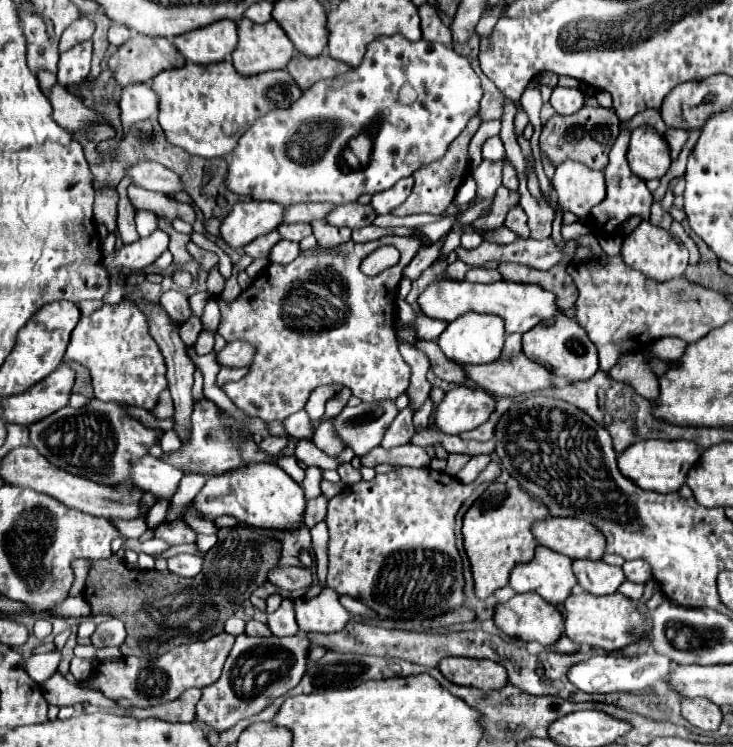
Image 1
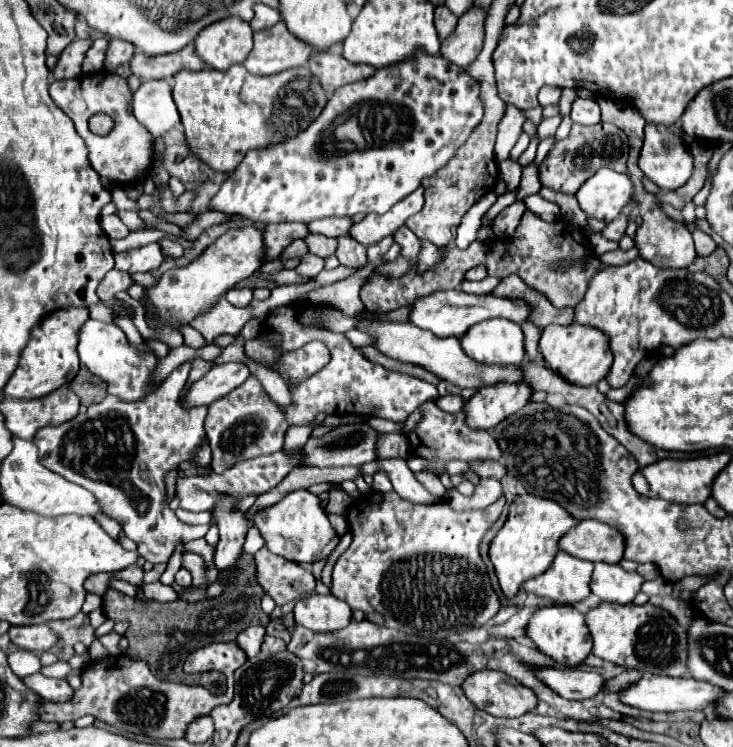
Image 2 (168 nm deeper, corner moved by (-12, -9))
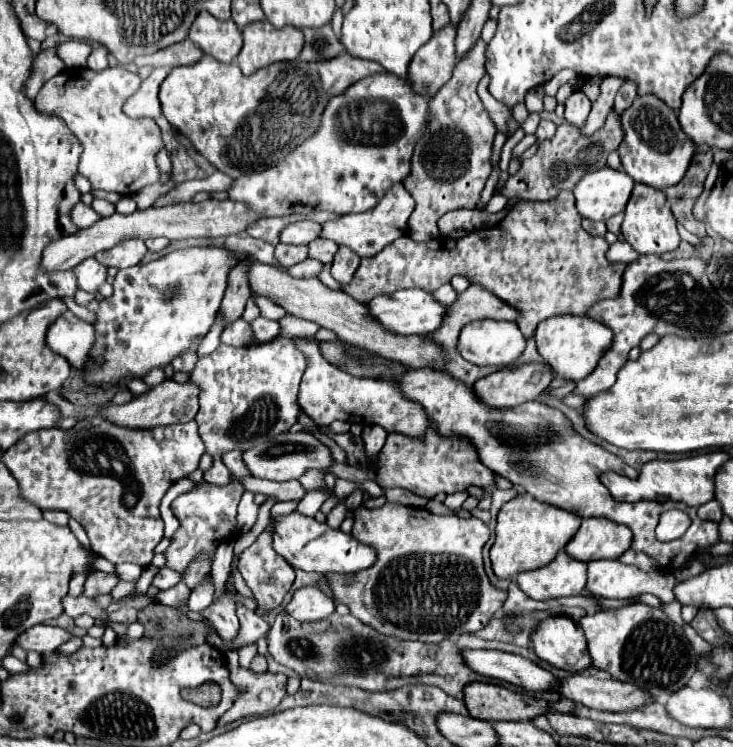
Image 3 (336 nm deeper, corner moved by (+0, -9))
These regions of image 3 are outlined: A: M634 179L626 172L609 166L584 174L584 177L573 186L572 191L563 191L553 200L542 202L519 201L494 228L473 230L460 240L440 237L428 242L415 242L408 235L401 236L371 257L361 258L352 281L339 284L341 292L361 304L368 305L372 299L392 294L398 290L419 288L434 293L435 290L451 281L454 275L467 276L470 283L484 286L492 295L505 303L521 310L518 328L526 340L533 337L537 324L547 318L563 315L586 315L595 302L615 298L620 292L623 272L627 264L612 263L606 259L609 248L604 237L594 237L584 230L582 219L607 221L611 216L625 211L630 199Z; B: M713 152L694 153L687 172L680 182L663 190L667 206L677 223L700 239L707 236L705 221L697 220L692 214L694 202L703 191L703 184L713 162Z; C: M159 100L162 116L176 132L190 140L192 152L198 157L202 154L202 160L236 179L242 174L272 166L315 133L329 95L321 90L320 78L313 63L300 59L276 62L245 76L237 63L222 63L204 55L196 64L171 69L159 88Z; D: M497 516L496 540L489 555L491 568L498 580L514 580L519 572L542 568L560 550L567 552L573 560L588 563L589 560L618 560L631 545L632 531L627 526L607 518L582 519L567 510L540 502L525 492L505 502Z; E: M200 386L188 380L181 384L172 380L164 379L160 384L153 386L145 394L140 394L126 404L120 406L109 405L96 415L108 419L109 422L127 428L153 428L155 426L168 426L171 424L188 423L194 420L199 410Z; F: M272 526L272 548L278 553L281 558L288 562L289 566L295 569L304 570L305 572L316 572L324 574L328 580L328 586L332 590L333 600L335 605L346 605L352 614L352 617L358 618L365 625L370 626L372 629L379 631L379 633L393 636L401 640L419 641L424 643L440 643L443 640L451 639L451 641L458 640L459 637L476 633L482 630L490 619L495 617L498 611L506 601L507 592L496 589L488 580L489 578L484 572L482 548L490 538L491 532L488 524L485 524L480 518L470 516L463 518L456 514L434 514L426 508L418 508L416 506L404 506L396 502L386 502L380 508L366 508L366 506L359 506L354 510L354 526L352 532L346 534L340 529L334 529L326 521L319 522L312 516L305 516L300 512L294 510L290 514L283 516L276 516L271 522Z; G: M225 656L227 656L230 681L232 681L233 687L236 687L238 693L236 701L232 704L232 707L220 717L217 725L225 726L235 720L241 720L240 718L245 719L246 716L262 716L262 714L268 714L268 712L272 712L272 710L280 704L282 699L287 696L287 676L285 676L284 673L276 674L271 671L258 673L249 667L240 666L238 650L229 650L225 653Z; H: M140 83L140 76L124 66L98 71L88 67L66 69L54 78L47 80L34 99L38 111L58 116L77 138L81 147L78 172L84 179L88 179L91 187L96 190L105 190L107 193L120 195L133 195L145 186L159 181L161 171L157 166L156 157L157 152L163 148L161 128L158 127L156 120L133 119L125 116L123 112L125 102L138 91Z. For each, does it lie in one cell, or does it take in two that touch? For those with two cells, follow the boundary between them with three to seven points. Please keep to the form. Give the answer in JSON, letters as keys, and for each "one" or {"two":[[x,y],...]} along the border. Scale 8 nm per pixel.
{"A":{"two":[[572,191],[575,209],[583,218]]},"B":"one","C":"one","D":{"two":[[582,519],[577,530],[563,546],[563,549]]},"E":"one","F":{"two":[[349,534],[375,551],[374,561],[369,566],[351,573],[329,571],[325,575]]},"G":"one","H":"one"}

